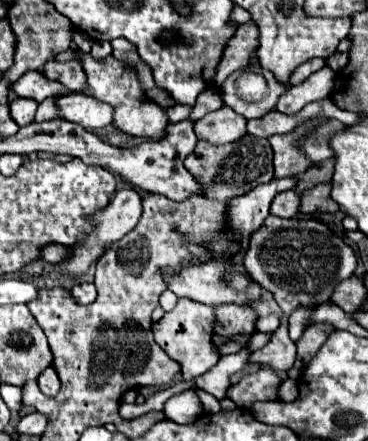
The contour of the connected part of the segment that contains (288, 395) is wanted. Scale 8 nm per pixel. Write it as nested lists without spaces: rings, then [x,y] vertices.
[[[286,379],[280,387],[280,401],[292,401],[296,399],[296,393],[298,393],[298,383],[292,381],[292,379]]]

